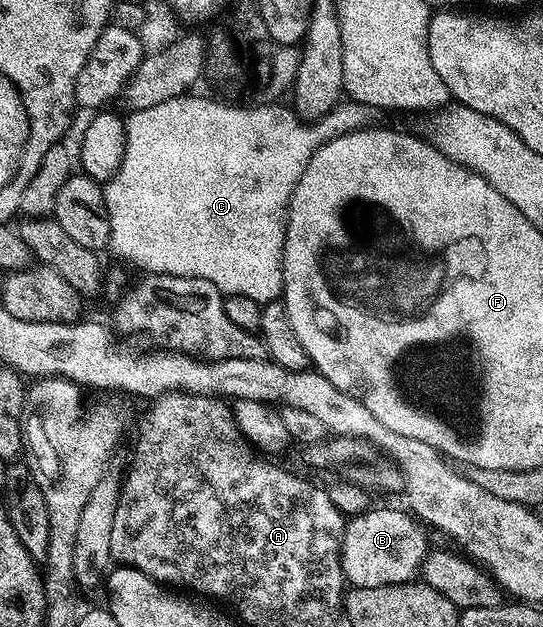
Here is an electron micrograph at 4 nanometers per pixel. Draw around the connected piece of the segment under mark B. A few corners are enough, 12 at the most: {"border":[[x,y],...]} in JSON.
{"border":[[414,515],[346,521],[339,570],[350,587],[411,582],[431,543]]}

